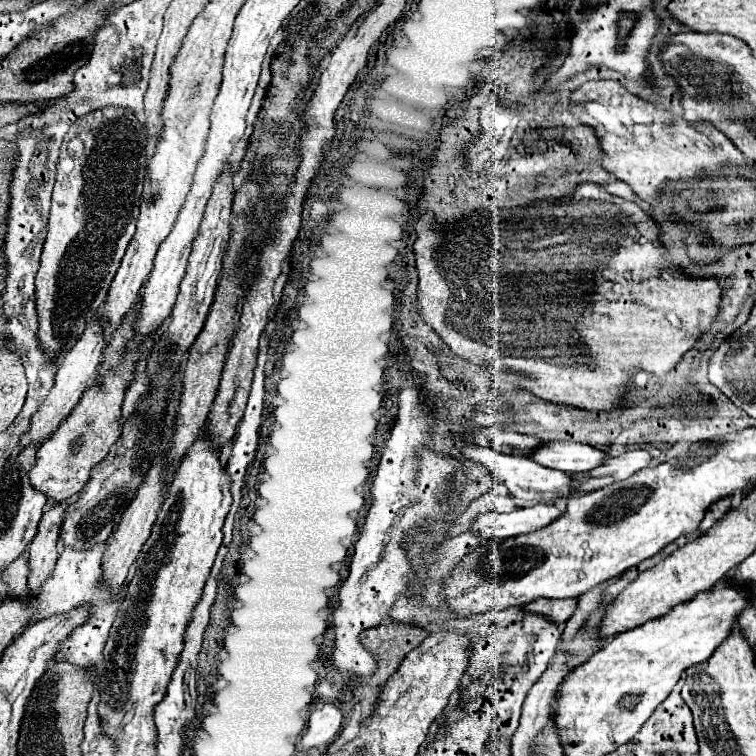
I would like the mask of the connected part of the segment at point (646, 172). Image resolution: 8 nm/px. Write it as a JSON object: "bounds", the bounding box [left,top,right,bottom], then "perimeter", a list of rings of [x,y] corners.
{"bounds":[571,80,749,204],"perimeter":[[[589,80],[571,92],[571,104],[577,120],[585,126],[591,126],[595,136],[599,138],[601,150],[607,154],[603,158],[603,168],[609,174],[615,174],[619,180],[623,180],[633,190],[635,196],[639,196],[649,204],[655,204],[657,188],[663,184],[663,180],[703,178],[709,174],[719,174],[719,168],[727,160],[733,160],[737,170],[749,170],[749,166],[743,162],[741,150],[735,148],[733,142],[717,128],[701,122],[689,122],[679,116],[673,118],[671,114],[655,108],[651,102],[641,100],[631,92],[627,92],[627,88],[619,80]]]}

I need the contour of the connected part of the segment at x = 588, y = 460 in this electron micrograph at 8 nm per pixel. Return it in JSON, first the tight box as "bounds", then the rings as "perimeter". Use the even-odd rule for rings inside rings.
{"bounds":[529,440,605,474],"perimeter":[[[549,440],[541,442],[529,458],[533,462],[539,462],[539,466],[547,466],[553,470],[563,470],[567,474],[573,472],[587,472],[605,460],[605,452],[579,444],[579,442],[569,442],[569,440]]]}

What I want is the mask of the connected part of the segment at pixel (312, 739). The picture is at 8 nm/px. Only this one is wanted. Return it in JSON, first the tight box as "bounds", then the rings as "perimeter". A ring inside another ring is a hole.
{"bounds":[301,704,343,748],"perimeter":[[[321,704],[315,706],[309,718],[309,730],[305,730],[301,744],[303,748],[319,748],[323,744],[329,744],[343,724],[343,716],[337,706],[333,704]]]}

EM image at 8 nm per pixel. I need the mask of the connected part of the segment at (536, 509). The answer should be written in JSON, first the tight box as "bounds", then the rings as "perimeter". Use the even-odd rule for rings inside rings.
{"bounds":[471,504,563,538],"perimeter":[[[535,504],[529,508],[519,508],[509,514],[499,514],[495,510],[481,514],[473,520],[471,532],[475,532],[479,538],[511,538],[515,534],[539,530],[547,524],[551,524],[555,518],[563,514],[561,508],[555,504]]]}

